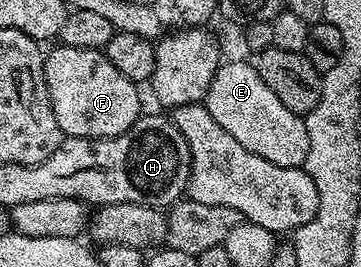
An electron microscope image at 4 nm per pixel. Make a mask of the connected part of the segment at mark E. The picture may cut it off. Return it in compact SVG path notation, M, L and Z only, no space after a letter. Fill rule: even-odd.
M225 60L210 83L206 104L215 121L229 135L234 135L246 151L254 151L254 155L262 155L262 159L270 159L270 163L278 163L278 167L295 169L301 168L308 158L310 139L304 117L278 100L278 95L274 95L262 75L258 75L255 64Z

